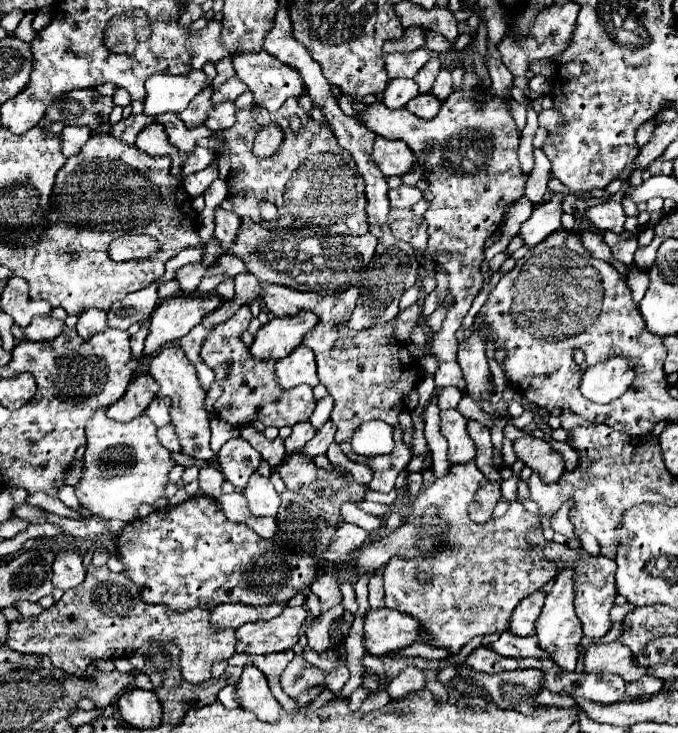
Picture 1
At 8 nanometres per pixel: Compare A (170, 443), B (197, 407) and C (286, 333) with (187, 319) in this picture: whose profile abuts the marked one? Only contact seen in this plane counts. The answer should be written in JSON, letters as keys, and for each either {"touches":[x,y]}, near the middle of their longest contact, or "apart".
{"A":"apart","B":{"touches":[162,346]},"C":"apart"}

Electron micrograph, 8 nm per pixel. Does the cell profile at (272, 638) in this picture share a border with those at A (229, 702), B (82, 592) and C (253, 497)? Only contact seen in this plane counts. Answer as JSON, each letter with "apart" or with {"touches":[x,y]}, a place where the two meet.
{"A":"apart","B":{"touches":[235,640]},"C":"apart"}

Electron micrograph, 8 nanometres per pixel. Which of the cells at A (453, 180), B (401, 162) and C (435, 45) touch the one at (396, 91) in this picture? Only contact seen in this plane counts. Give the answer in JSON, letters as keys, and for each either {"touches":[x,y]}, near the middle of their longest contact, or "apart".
{"A":{"touches":[389,107]},"B":"apart","C":"apart"}

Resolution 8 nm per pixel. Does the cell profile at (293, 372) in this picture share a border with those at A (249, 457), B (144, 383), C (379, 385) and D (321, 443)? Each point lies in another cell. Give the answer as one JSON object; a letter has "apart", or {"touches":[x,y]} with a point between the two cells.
{"A":"apart","B":"apart","C":{"touches":[315,361]},"D":"apart"}

